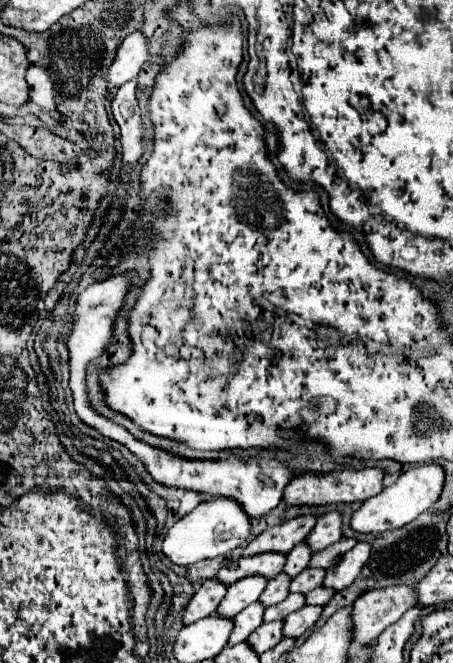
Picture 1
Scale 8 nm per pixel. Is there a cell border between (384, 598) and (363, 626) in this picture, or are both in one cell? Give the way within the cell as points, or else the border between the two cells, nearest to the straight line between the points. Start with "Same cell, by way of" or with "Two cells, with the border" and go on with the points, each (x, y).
Same cell, by way of (380, 607), (363, 615)

